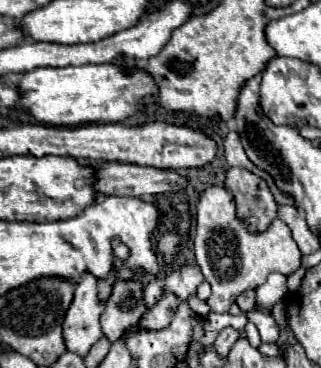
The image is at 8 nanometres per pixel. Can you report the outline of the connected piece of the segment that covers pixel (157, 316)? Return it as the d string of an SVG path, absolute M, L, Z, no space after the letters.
M164 293L164 301L152 305L152 309L144 313L142 321L134 325L134 329L164 329L164 325L172 321L172 313L176 313L176 305L180 305L180 301L176 301L172 293Z

